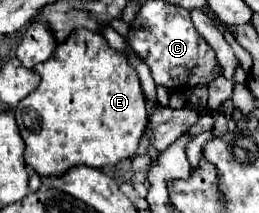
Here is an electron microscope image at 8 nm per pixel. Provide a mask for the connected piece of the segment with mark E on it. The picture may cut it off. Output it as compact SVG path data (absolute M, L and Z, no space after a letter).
M74 31L64 43L56 47L52 57L38 63L34 69L40 75L40 85L24 97L16 109L16 123L20 135L26 143L24 161L40 177L60 177L76 165L88 165L94 169L104 169L106 165L116 165L122 159L134 157L148 125L146 97L140 87L136 71L128 65L124 55L112 51L106 39L96 31Z

